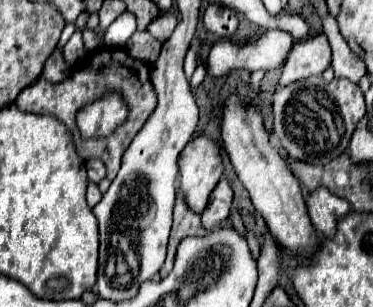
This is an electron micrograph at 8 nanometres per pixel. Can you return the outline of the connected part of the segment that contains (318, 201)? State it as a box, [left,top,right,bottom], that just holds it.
[304,190,350,238]

